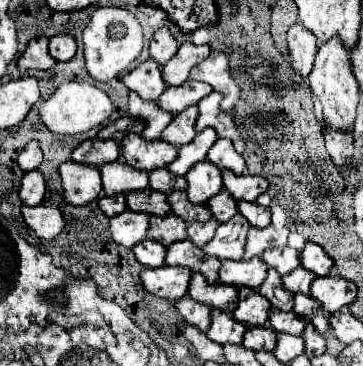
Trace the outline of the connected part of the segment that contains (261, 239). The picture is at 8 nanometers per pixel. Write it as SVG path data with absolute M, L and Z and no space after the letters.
M265 227L265 229L249 229L243 259L249 261L249 259L253 259L253 257L259 257L265 249L273 247L273 243L277 241L279 235L281 235L281 233L275 231L273 227Z

